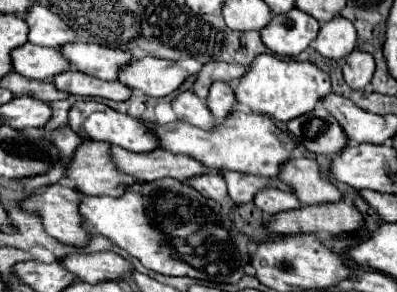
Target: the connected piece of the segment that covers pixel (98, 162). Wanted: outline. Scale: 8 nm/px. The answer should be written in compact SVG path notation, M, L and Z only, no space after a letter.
M83 141L67 169L67 181L73 183L73 187L83 195L111 197L123 195L133 183L145 183L125 175L123 171L117 171L117 165L109 155L109 145L97 141Z

